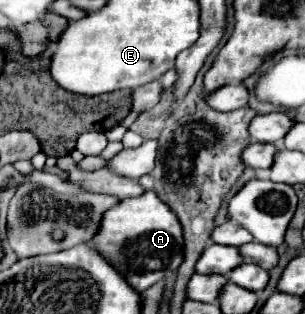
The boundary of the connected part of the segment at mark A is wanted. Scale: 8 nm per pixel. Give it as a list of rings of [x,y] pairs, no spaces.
[[[143,192],[137,198],[125,198],[103,212],[97,234],[87,242],[99,252],[135,292],[143,292],[165,274],[175,272],[183,262],[183,236],[175,214],[155,192]]]

